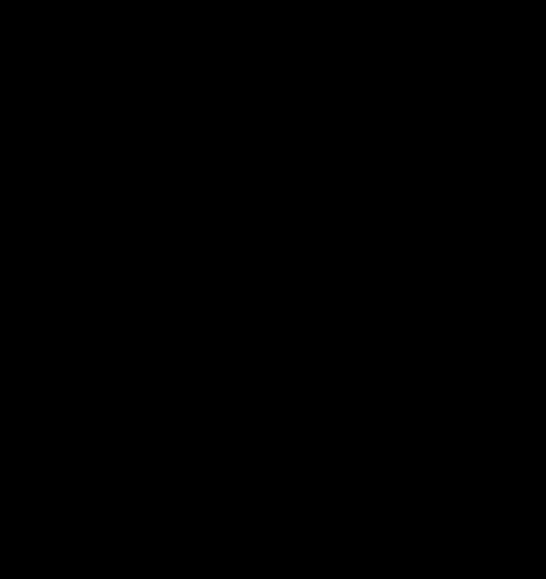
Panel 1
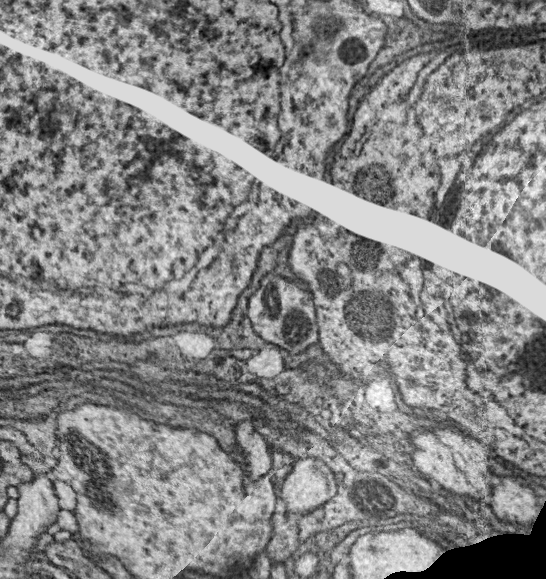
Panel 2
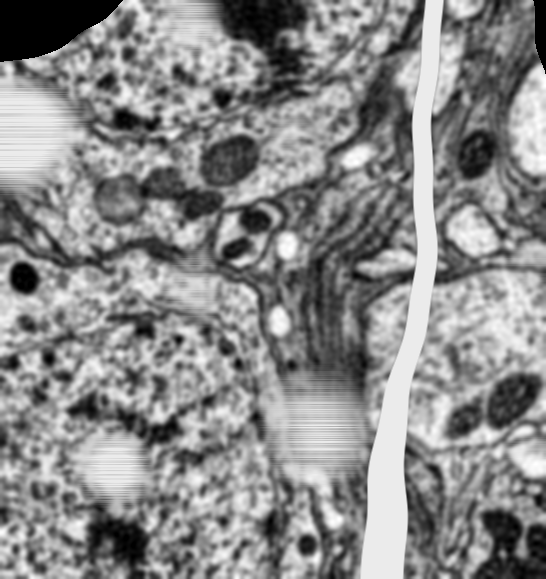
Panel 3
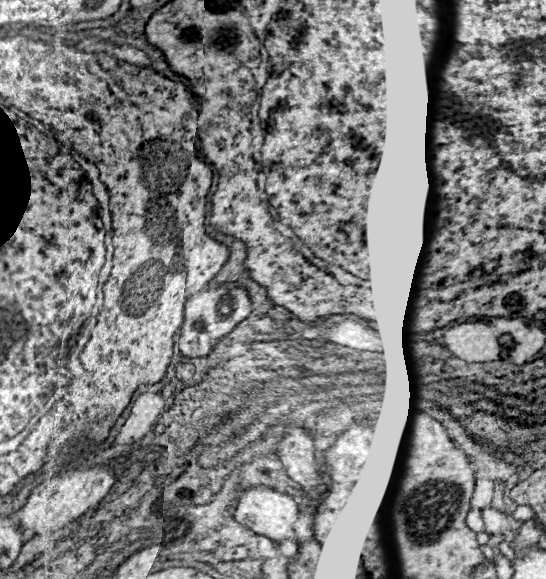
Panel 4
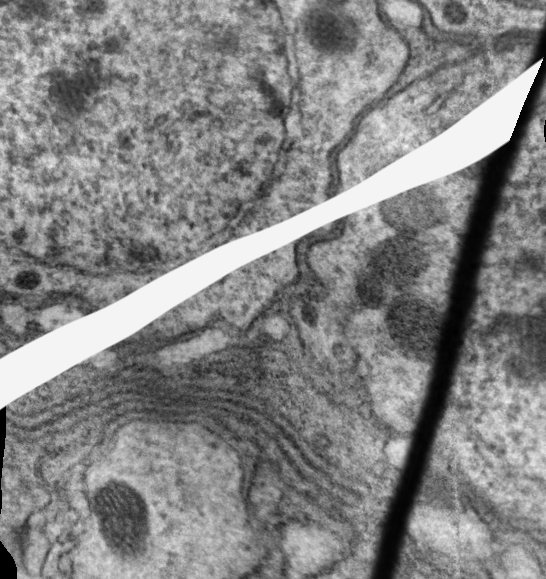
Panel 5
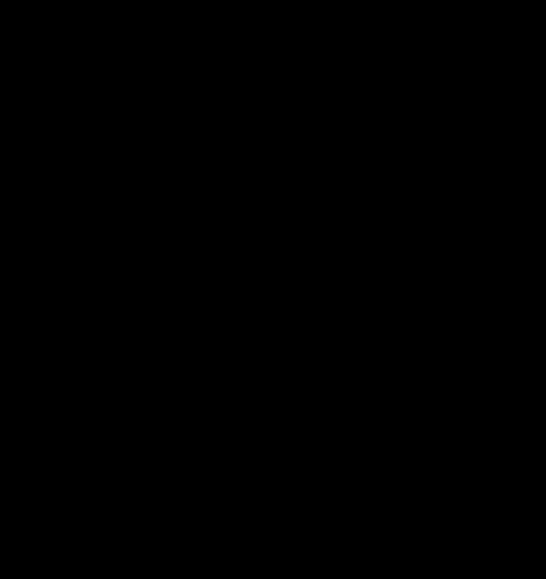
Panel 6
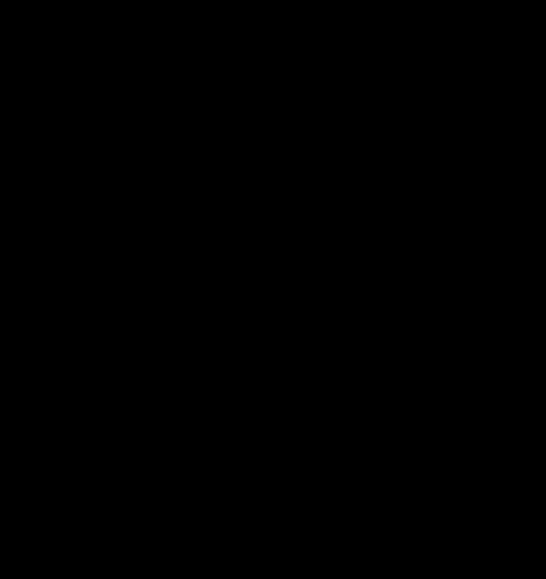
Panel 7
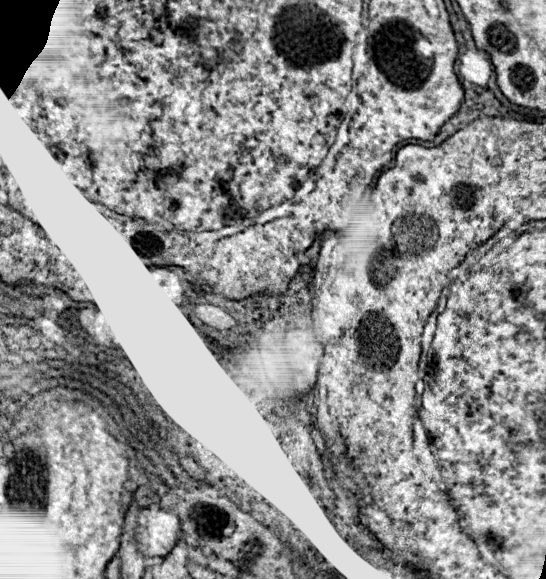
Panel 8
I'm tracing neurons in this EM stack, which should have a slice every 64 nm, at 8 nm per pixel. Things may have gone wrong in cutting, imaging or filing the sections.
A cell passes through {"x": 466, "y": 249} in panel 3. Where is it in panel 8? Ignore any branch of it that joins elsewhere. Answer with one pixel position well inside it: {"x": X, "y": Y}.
{"x": 157, "y": 530}

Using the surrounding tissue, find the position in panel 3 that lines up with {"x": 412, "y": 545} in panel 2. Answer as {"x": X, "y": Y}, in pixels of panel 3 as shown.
{"x": 513, "y": 102}

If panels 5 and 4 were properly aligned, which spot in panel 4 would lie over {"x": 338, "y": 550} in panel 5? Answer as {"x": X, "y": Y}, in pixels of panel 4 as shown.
{"x": 249, "y": 517}

